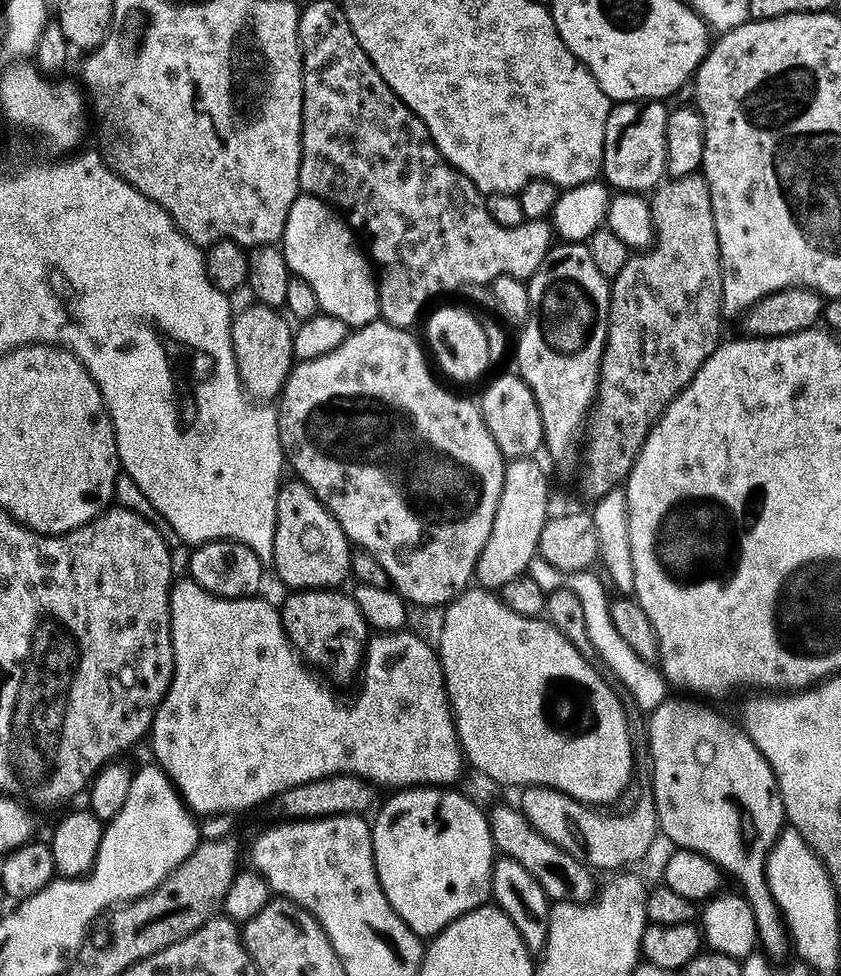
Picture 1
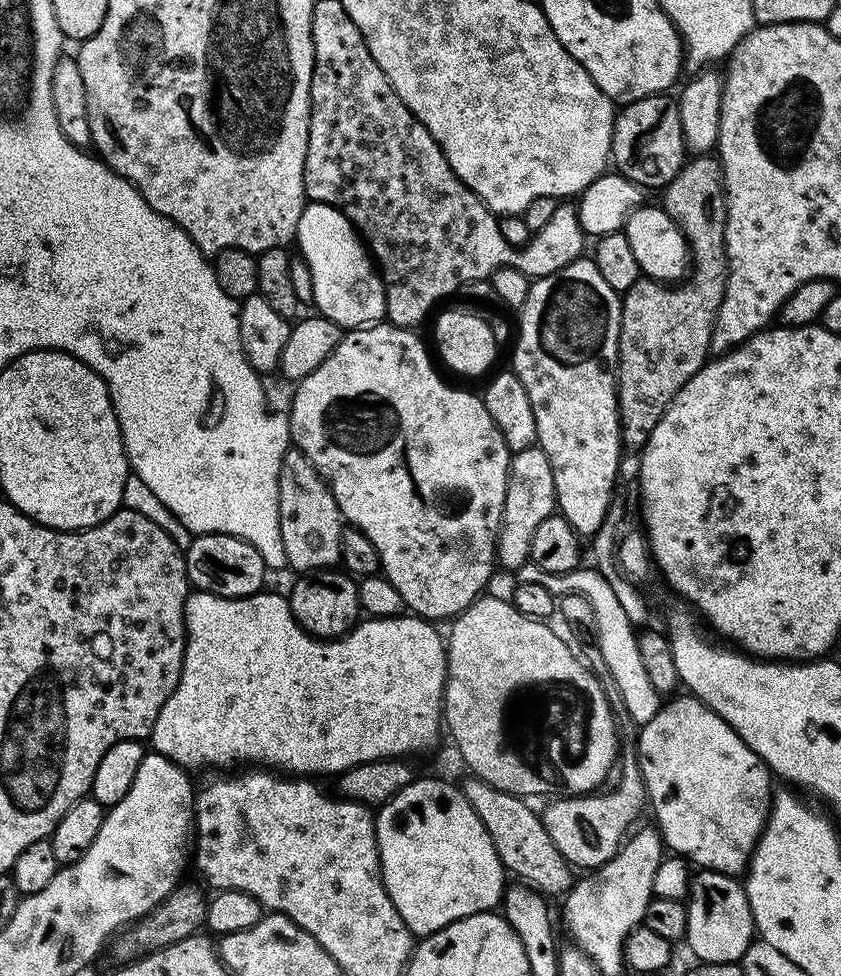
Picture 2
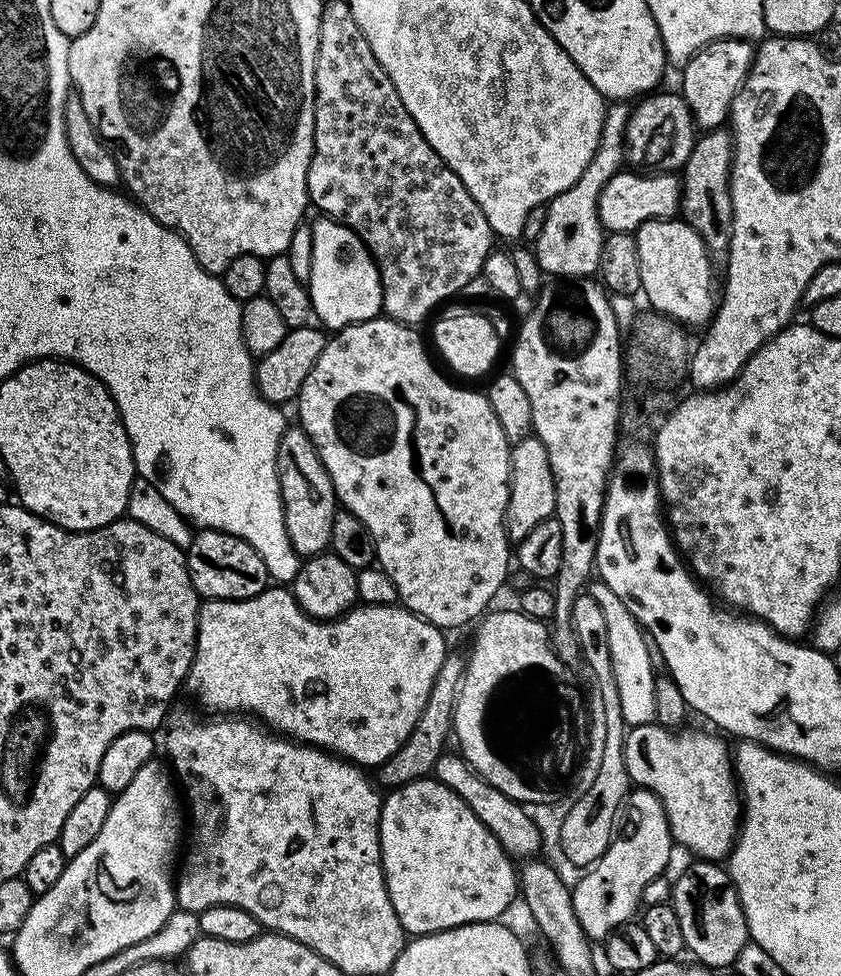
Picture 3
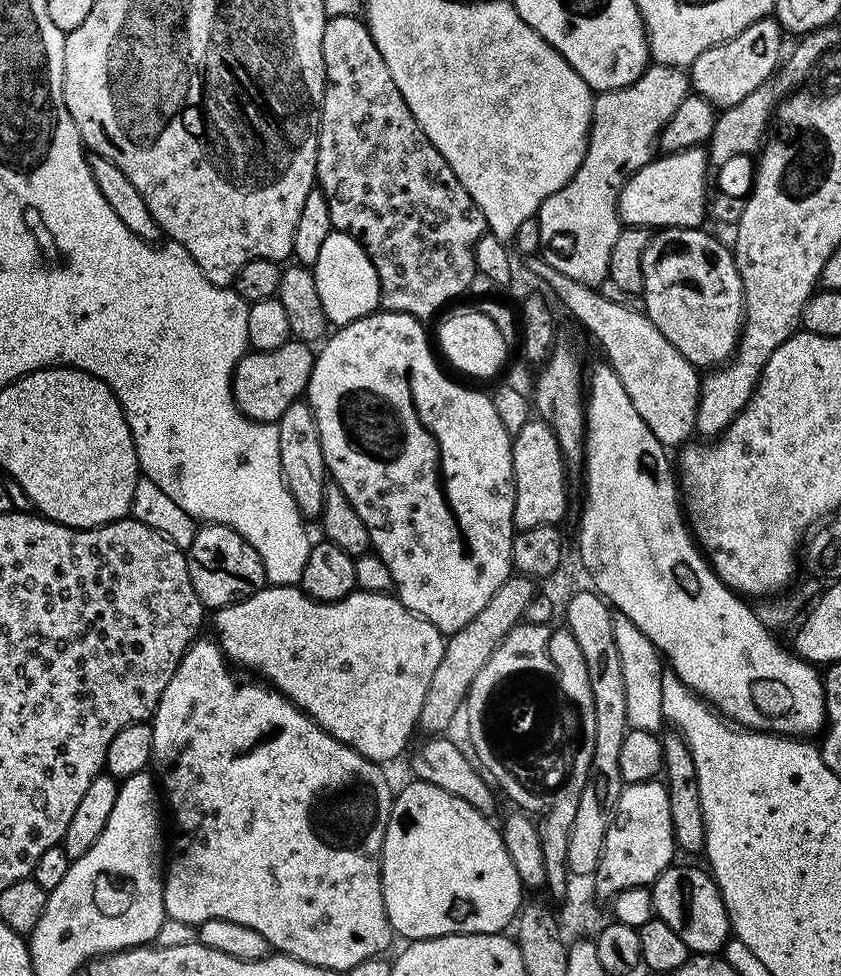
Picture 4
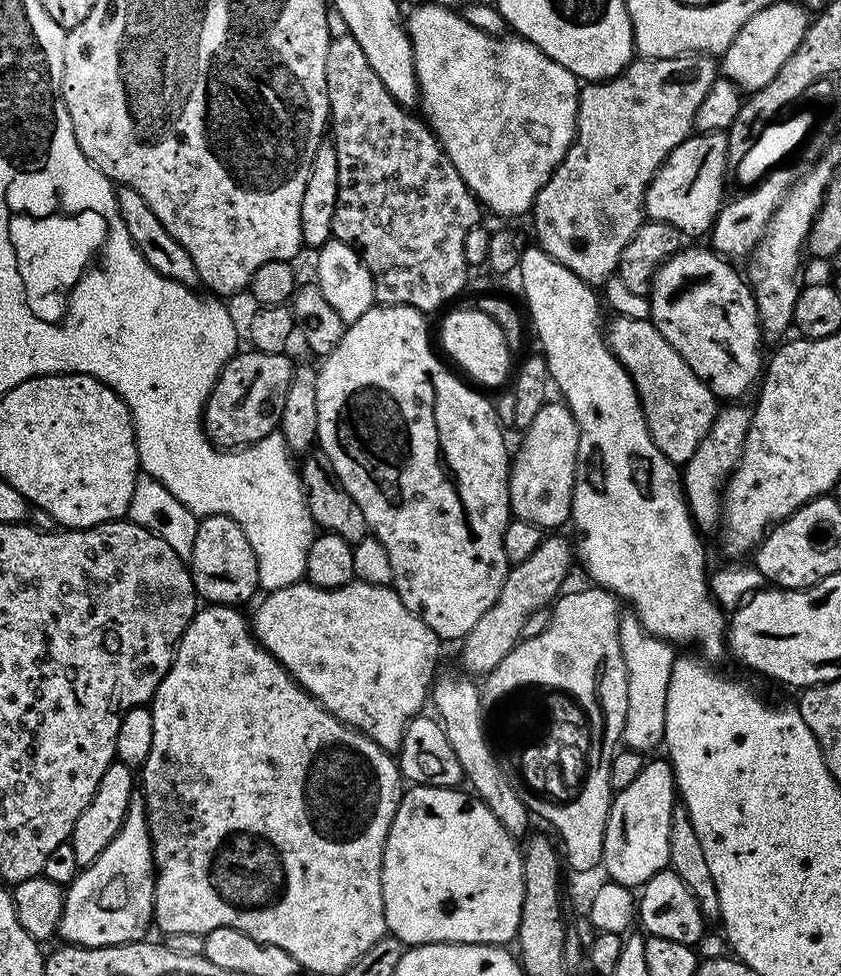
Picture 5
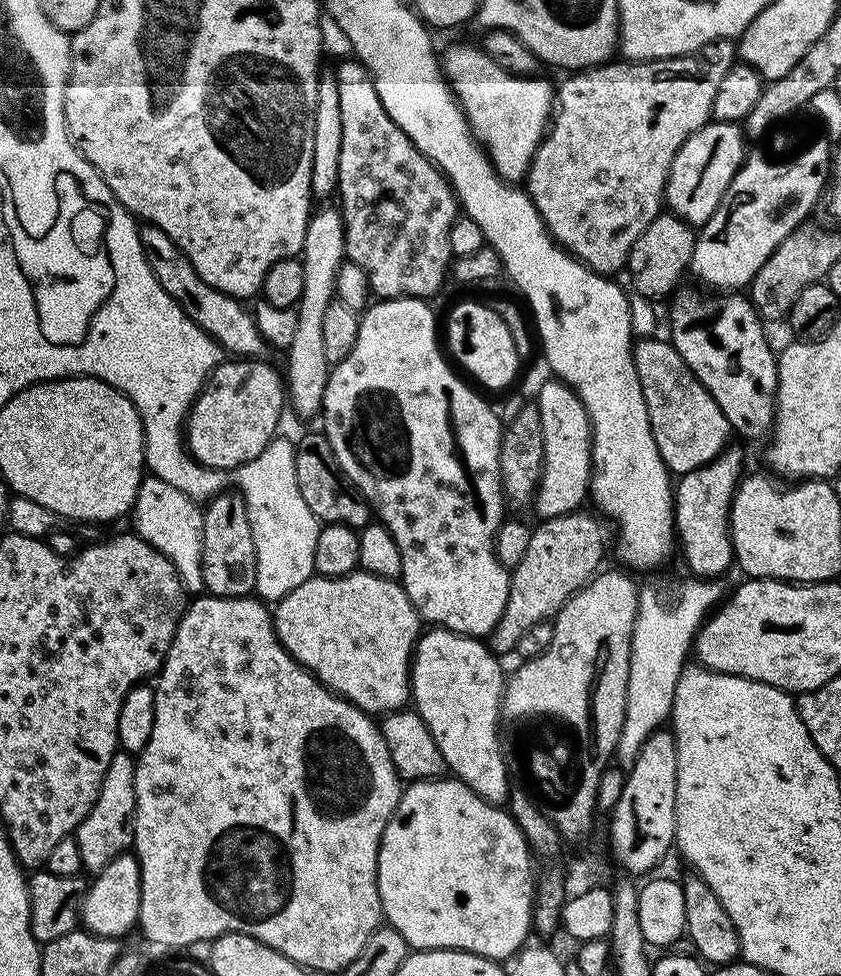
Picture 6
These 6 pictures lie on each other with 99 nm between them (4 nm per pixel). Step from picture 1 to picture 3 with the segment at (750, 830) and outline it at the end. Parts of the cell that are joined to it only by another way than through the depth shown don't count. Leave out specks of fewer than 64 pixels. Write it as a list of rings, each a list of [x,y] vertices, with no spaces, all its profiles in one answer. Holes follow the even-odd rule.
[[[658,723],[643,724],[638,727],[631,727],[624,738],[624,757],[626,758],[626,770],[628,771],[628,779],[633,785],[648,789],[660,799],[664,807],[664,813],[668,819],[668,828],[672,831],[673,841],[677,845],[680,844],[688,852],[693,852],[693,857],[699,858],[704,862],[720,862],[727,857],[728,853],[732,851],[732,845],[736,843],[736,837],[740,830],[740,822],[742,819],[742,797],[738,787],[737,777],[734,775],[734,760],[725,746],[716,738],[704,734],[702,732],[692,732],[689,728],[682,731],[674,731],[673,729],[664,728]]]

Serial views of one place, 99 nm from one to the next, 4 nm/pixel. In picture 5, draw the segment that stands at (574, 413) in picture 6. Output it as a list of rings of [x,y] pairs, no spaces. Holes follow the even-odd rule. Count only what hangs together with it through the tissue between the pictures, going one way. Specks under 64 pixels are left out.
[[[545,402],[534,420],[523,429],[520,449],[510,460],[508,489],[512,516],[545,530],[568,524],[572,515],[572,491],[576,485],[576,451],[580,431],[572,411],[563,402]]]

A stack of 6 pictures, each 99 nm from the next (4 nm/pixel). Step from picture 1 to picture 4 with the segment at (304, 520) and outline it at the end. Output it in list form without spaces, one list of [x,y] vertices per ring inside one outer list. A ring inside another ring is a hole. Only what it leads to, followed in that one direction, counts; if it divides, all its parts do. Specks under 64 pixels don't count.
[[[303,399],[286,406],[286,414],[282,414],[282,418],[276,424],[276,429],[278,430],[280,469],[301,517],[319,517],[324,509],[324,489],[329,487],[330,477],[328,466],[324,462],[318,426],[311,406]]]

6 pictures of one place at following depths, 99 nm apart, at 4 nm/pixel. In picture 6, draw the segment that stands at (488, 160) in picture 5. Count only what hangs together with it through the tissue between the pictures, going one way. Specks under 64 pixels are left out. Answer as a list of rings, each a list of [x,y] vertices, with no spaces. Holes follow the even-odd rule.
[[[456,44],[448,53],[443,53],[442,67],[444,69],[444,75],[449,84],[452,85],[452,93],[456,96],[456,101],[459,102],[460,108],[464,111],[464,116],[468,119],[468,125],[472,131],[472,135],[476,137],[480,147],[488,153],[488,157],[491,158],[492,164],[496,167],[496,173],[509,182],[520,182],[520,179],[528,172],[528,167],[533,167],[536,151],[538,150],[540,143],[544,140],[544,137],[550,127],[550,121],[554,111],[554,84],[551,84],[548,80],[539,80],[539,75],[512,75],[502,66],[491,60],[490,57],[484,52],[484,49],[480,46],[471,48],[468,44]]]

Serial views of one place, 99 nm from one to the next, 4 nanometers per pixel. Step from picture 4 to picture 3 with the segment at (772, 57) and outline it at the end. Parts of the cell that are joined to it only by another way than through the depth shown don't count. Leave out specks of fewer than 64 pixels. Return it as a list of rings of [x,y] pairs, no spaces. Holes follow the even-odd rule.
[[[715,40],[698,50],[682,69],[678,91],[684,97],[693,121],[700,130],[725,127],[734,98],[740,92],[748,71],[752,69],[754,48],[746,40]]]

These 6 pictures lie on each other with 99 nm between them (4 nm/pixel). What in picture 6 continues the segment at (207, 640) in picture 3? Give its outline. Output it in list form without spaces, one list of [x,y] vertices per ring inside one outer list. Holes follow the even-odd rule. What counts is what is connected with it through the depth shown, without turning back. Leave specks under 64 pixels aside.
[[[357,570],[349,576],[326,577],[319,574],[313,574],[302,586],[290,590],[274,608],[274,627],[276,636],[282,642],[282,646],[299,662],[299,664],[311,672],[324,687],[342,697],[343,700],[350,701],[354,706],[358,706],[362,711],[369,714],[387,714],[403,709],[410,700],[410,669],[412,666],[412,654],[416,651],[416,641],[422,635],[422,621],[420,615],[414,610],[410,598],[404,593],[403,584],[396,580],[387,580],[381,576],[371,576],[369,572]]]

